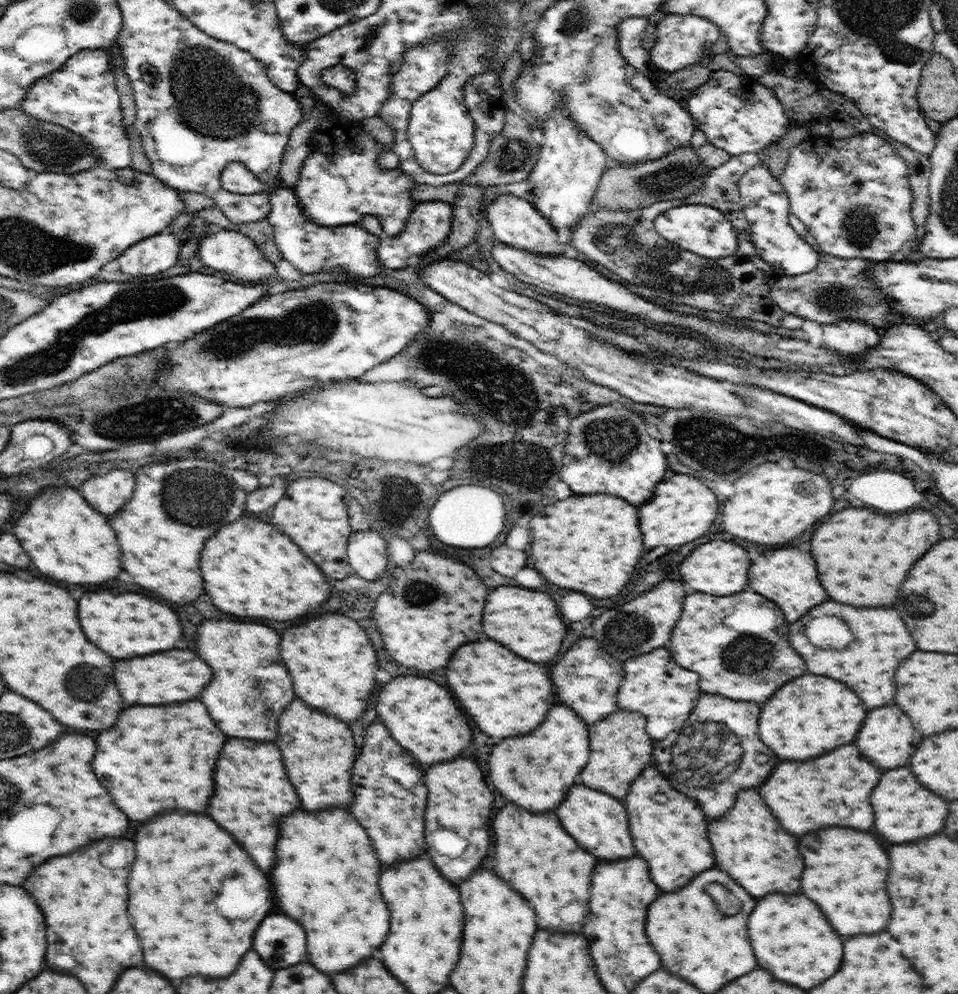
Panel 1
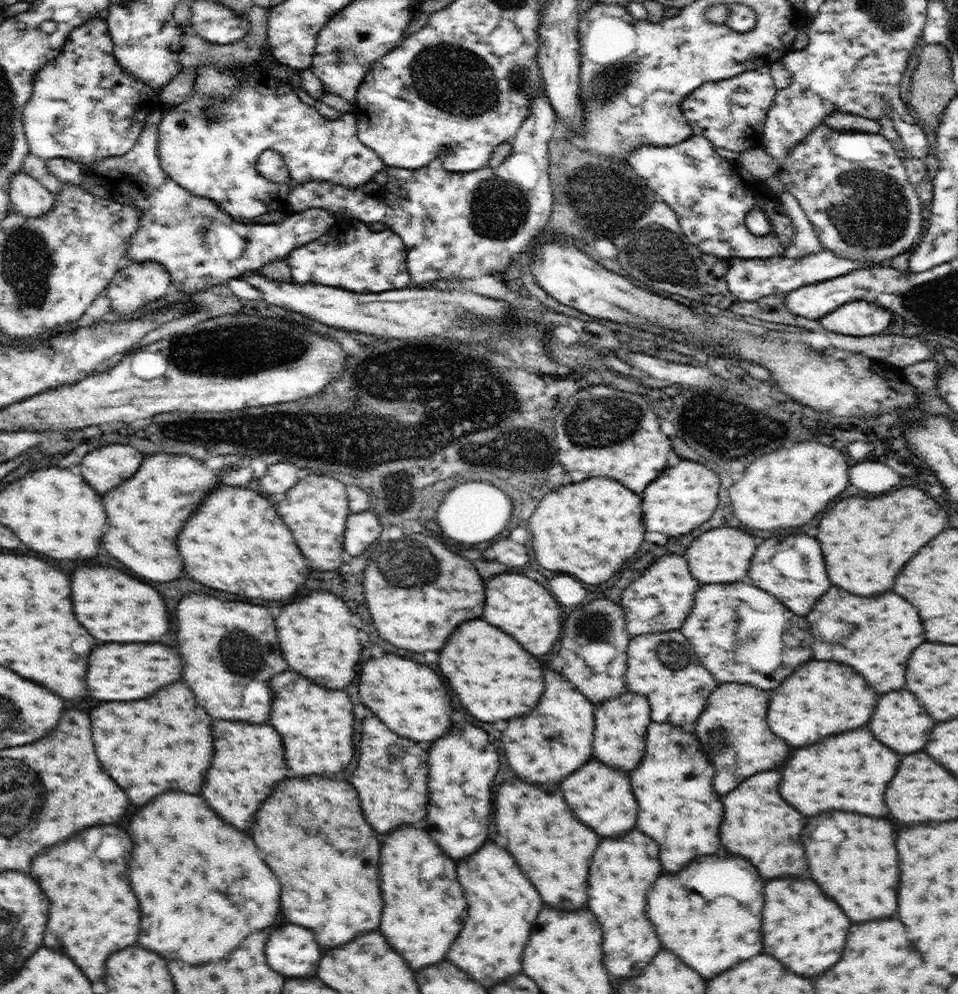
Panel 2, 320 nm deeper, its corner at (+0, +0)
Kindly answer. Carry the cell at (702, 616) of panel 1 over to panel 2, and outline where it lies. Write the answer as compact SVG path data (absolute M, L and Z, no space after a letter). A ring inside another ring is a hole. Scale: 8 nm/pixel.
M704 584L696 592L692 614L680 628L692 642L700 662L722 683L751 684L774 690L782 680L812 658L812 630L808 622L790 612L780 600L752 584ZM802 629L805 631L802 640ZM786 630L798 630L798 642L782 642ZM748 644L754 660L736 660L736 648ZM764 654L764 656L762 656ZM758 656L758 658L756 658Z

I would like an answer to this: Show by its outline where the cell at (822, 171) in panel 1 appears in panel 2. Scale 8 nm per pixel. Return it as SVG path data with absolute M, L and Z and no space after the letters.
M822 121L816 128L813 128L809 132L809 135L801 143L798 143L790 150L785 162L779 166L778 173L779 179L785 184L786 191L796 198L805 215L810 219L814 227L814 232L822 246L834 252L836 256L843 256L845 259L866 261L869 263L889 262L894 256L910 251L924 232L924 226L922 225L924 217L921 215L921 211L923 210L923 206L921 205L922 201L918 197L913 184L909 181L909 176L902 159L897 155L892 143L882 134L864 133L860 131L841 132L830 128L830 126Z

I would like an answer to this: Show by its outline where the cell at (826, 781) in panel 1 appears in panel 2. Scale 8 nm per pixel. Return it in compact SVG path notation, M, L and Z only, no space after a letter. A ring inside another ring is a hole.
M854 730L838 736L830 736L814 746L806 746L794 752L788 760L780 794L792 804L798 812L814 816L828 810L848 810L868 816L888 814L884 792L888 782L894 778L900 764L900 756L880 744L870 730ZM868 784L868 786L866 786Z

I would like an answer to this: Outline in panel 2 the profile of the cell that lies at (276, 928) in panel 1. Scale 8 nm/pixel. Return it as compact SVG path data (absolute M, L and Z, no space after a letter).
M286 924L270 934L266 958L284 976L316 976L322 950L312 932L296 924Z

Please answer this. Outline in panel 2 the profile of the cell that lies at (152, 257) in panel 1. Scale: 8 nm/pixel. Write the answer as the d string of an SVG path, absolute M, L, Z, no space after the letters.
M125 256L104 293L118 314L130 314L162 298L170 286L170 273L158 261L134 262Z

